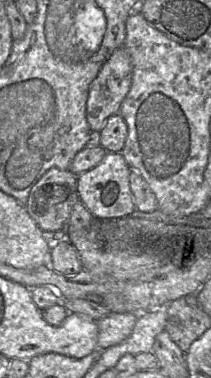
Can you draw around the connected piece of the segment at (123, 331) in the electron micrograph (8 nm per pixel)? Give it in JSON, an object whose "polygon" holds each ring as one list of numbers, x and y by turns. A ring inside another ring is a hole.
{"polygon":[[109,313,98,320,97,349,102,351,123,342,131,335,136,321,134,313]]}

